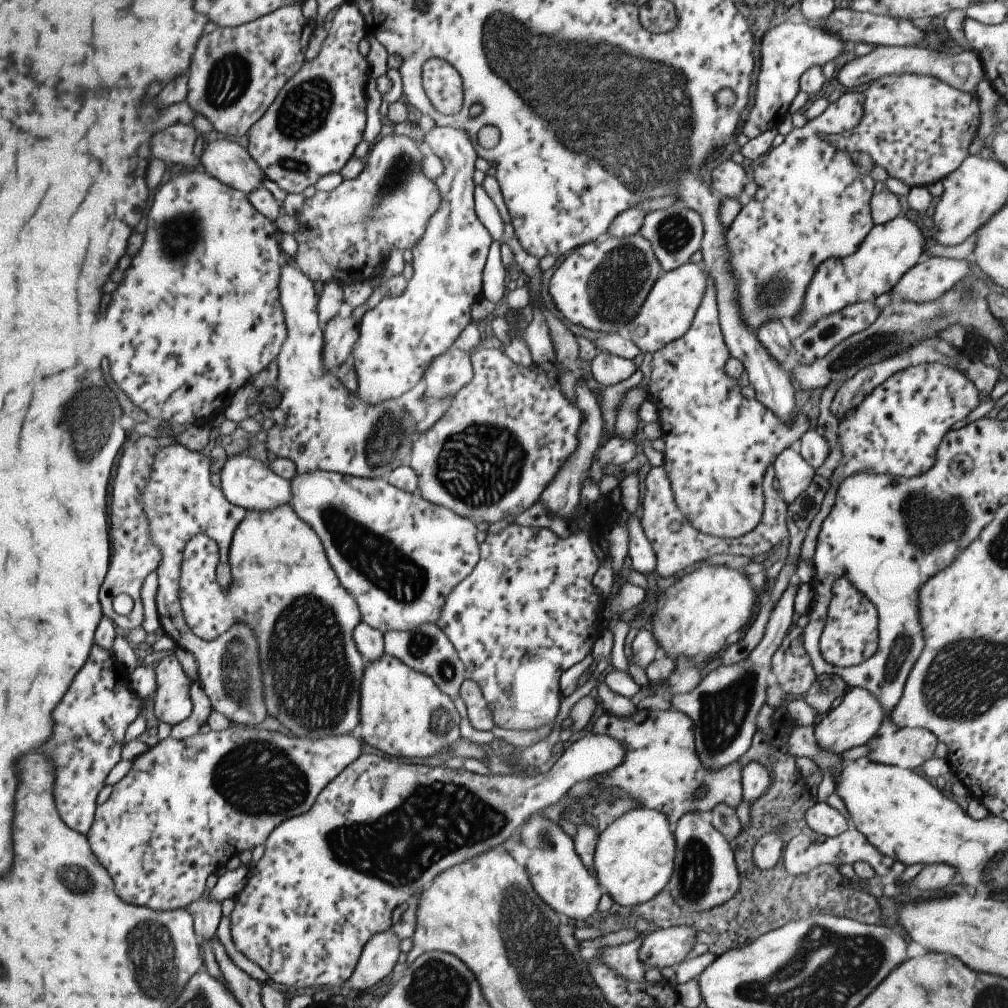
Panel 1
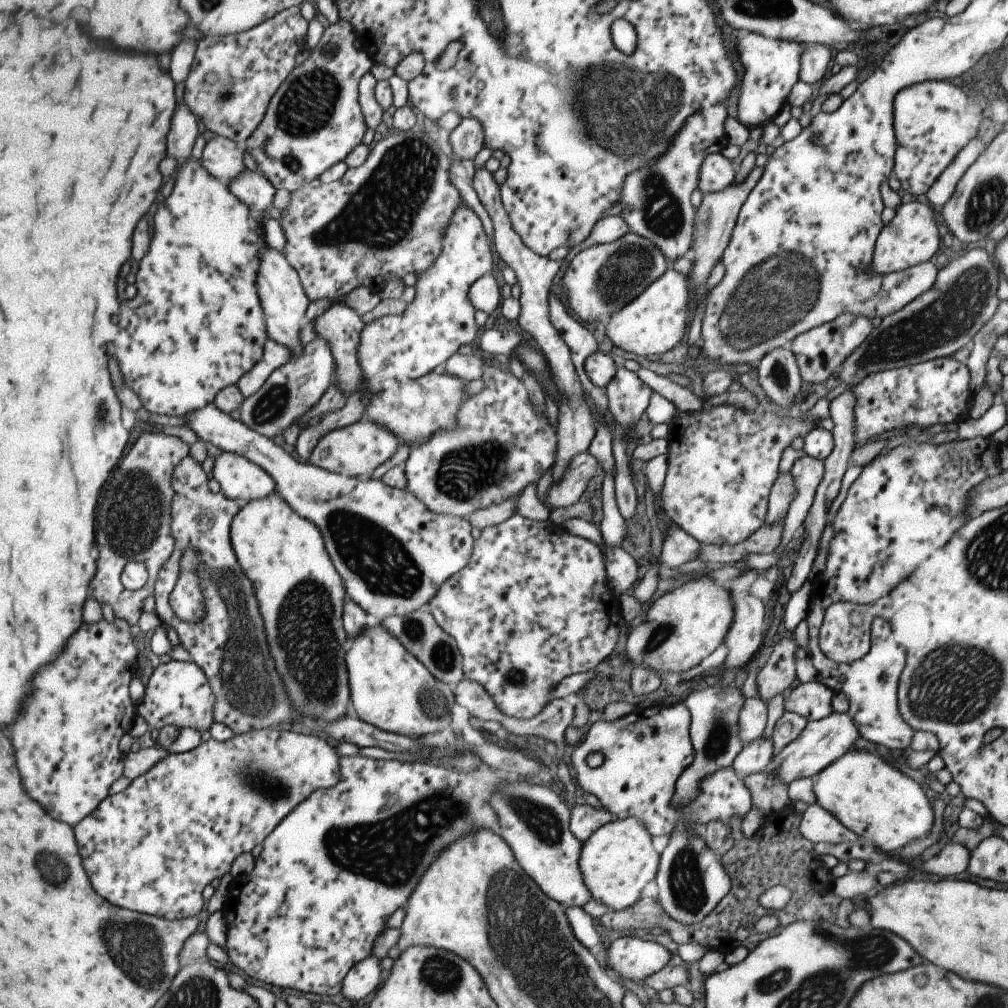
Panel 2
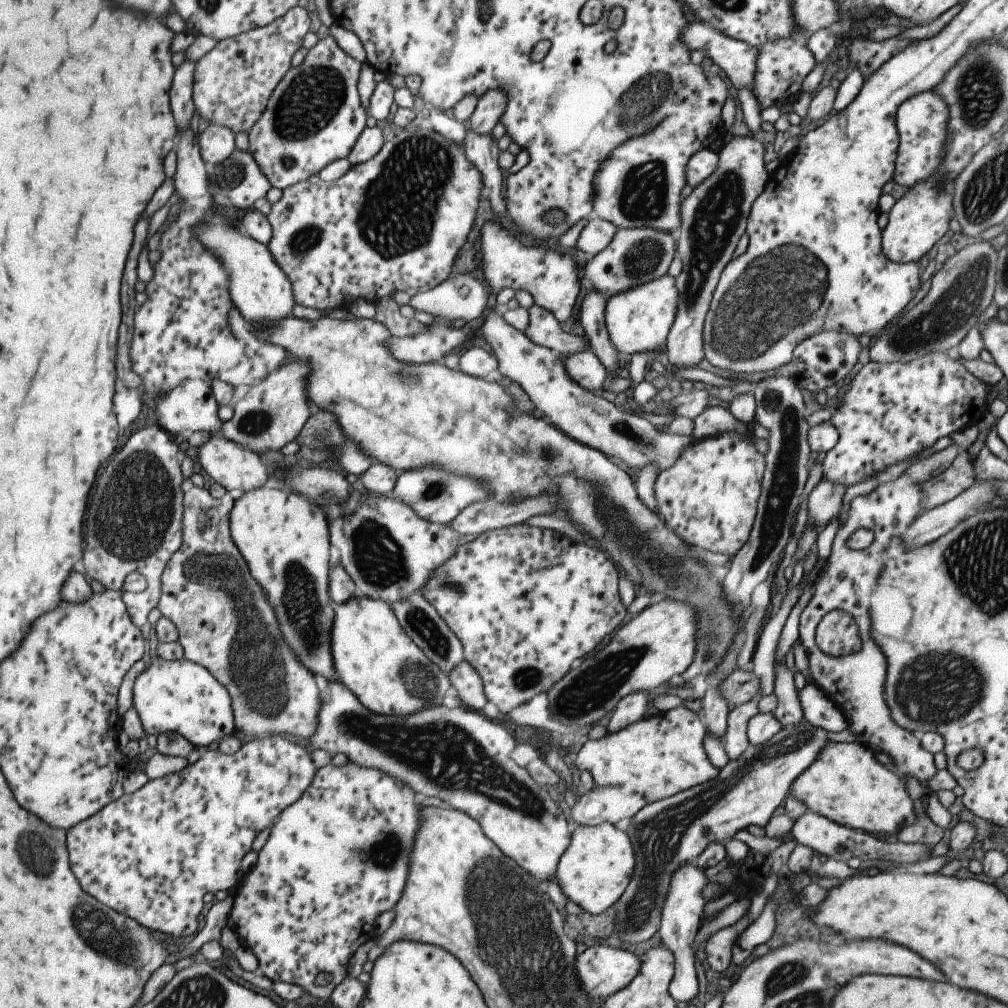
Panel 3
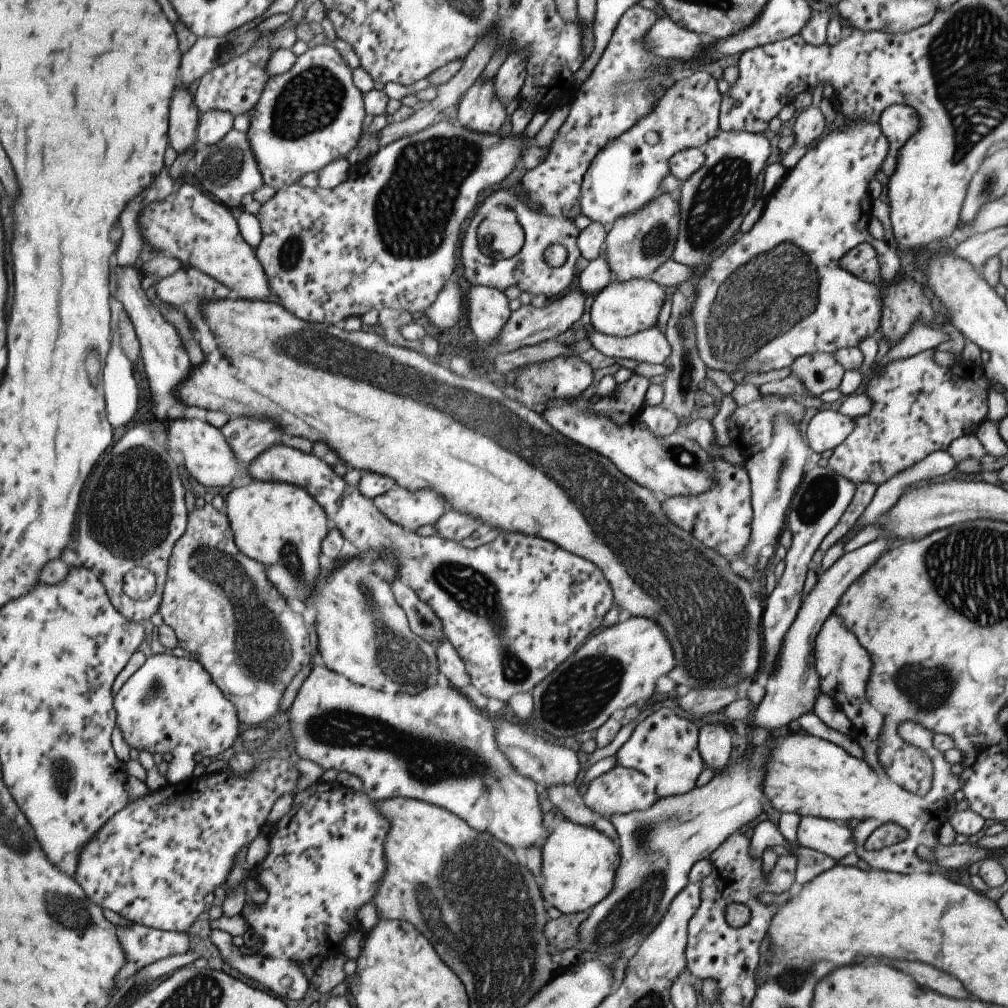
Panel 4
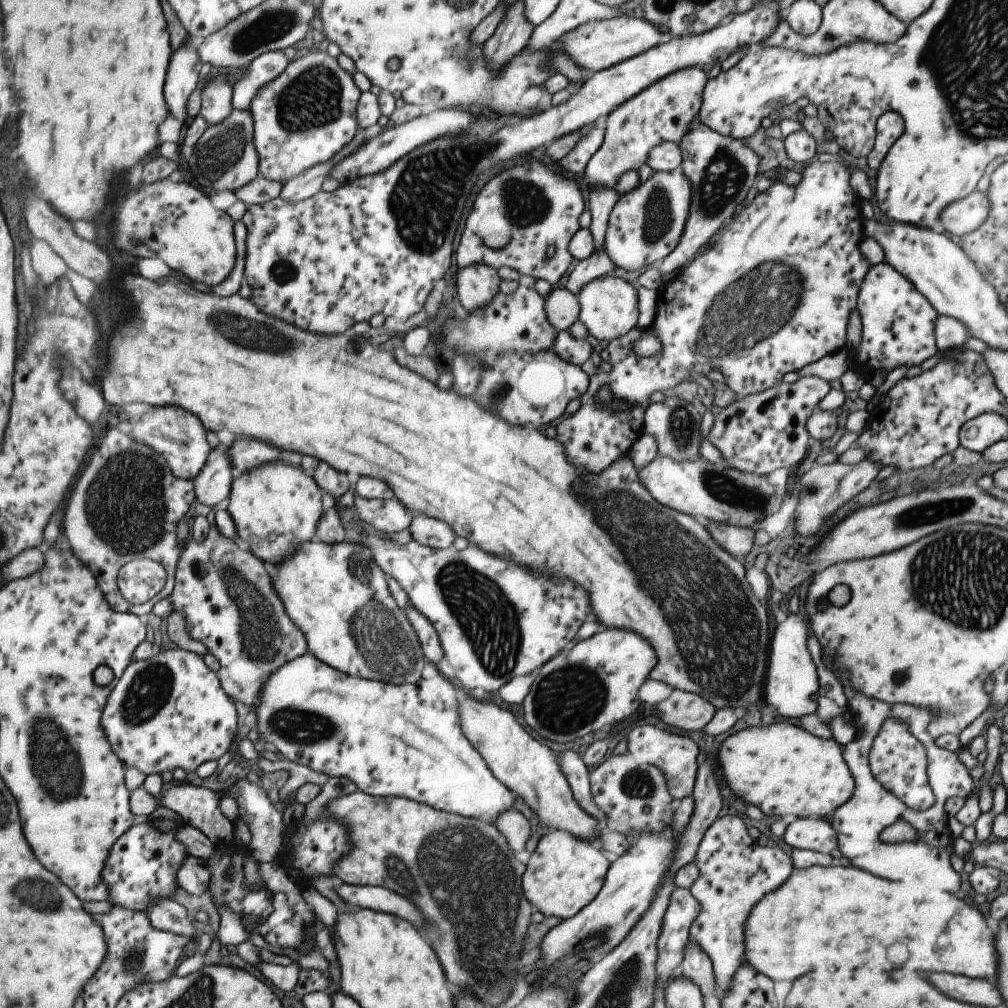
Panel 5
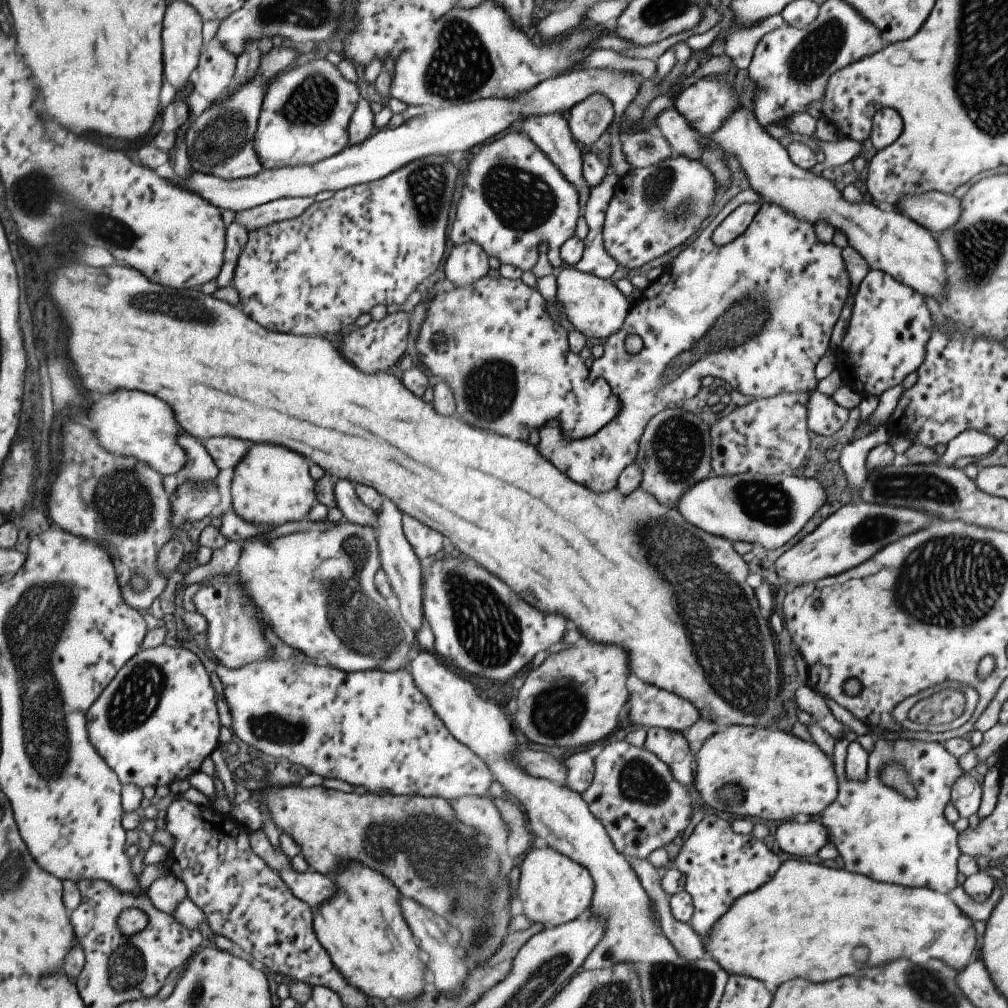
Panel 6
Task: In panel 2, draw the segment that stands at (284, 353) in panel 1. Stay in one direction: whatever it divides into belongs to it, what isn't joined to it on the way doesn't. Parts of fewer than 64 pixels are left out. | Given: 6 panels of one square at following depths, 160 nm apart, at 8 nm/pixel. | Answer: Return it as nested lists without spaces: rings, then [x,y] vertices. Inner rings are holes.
[[[263,247],[256,254],[257,270],[253,289],[258,296],[260,309],[265,321],[266,335],[269,339],[285,345],[291,352],[293,360],[301,354],[304,345],[300,343],[298,332],[305,323],[303,314],[309,301],[303,292],[297,273],[285,257],[274,248]],[[357,421],[346,427],[322,435],[311,451],[309,464],[345,477],[369,478],[371,472],[385,460],[389,460],[399,440],[389,431],[371,421]]]

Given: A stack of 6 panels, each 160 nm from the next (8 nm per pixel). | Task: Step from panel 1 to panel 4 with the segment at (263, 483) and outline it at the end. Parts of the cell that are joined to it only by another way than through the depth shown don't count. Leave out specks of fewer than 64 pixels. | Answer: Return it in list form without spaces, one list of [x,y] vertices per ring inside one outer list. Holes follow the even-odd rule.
[[[192,418],[170,420],[165,424],[164,432],[167,446],[179,450],[183,456],[185,477],[193,478],[198,482],[198,486],[223,486],[230,483],[237,485],[249,479],[246,471],[238,470],[239,464],[224,441],[221,431],[206,421]]]

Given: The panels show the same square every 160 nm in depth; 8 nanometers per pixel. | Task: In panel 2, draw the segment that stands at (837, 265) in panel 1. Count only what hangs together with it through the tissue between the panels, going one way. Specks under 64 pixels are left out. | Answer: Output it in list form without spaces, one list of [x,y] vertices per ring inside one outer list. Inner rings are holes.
[[[905,202],[895,208],[893,218],[884,224],[874,242],[872,273],[887,274],[928,261],[939,246],[939,235],[935,227],[933,210],[921,202]]]

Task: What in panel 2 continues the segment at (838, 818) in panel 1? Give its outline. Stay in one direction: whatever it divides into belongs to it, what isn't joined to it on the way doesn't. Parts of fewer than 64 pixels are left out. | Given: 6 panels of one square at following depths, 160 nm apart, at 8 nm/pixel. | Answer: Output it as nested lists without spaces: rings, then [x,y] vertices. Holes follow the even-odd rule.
[[[815,803],[808,805],[799,817],[796,832],[813,843],[838,845],[851,843],[857,838],[854,832],[847,830],[830,812]]]

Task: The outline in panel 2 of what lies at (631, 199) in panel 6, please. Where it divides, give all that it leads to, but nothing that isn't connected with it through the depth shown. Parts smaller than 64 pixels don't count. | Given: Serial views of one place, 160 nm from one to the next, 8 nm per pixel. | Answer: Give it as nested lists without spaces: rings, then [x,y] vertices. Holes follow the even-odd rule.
[[[627,232],[613,242],[592,245],[574,255],[563,276],[563,284],[567,290],[567,302],[581,320],[585,322],[604,321],[612,312],[619,310],[624,304],[639,296],[639,293],[659,278],[667,268],[669,268],[669,262],[650,240]]]

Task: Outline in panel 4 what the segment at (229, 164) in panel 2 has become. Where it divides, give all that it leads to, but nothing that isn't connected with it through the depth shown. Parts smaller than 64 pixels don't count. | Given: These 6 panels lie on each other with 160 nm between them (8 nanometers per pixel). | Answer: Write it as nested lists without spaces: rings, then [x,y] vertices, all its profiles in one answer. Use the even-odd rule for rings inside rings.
[[[219,109],[206,110],[198,118],[196,142],[210,145],[221,140],[232,129],[232,114]]]

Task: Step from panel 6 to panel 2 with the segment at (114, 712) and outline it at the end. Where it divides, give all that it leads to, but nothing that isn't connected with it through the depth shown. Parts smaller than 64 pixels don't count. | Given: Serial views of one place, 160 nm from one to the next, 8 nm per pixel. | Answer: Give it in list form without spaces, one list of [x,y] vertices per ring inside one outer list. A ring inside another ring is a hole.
[[[174,661],[159,664],[148,678],[143,698],[135,707],[136,712],[146,722],[149,730],[159,730],[165,724],[179,729],[192,728],[203,732],[214,722],[212,706],[214,694],[210,690],[203,671],[193,662]]]

